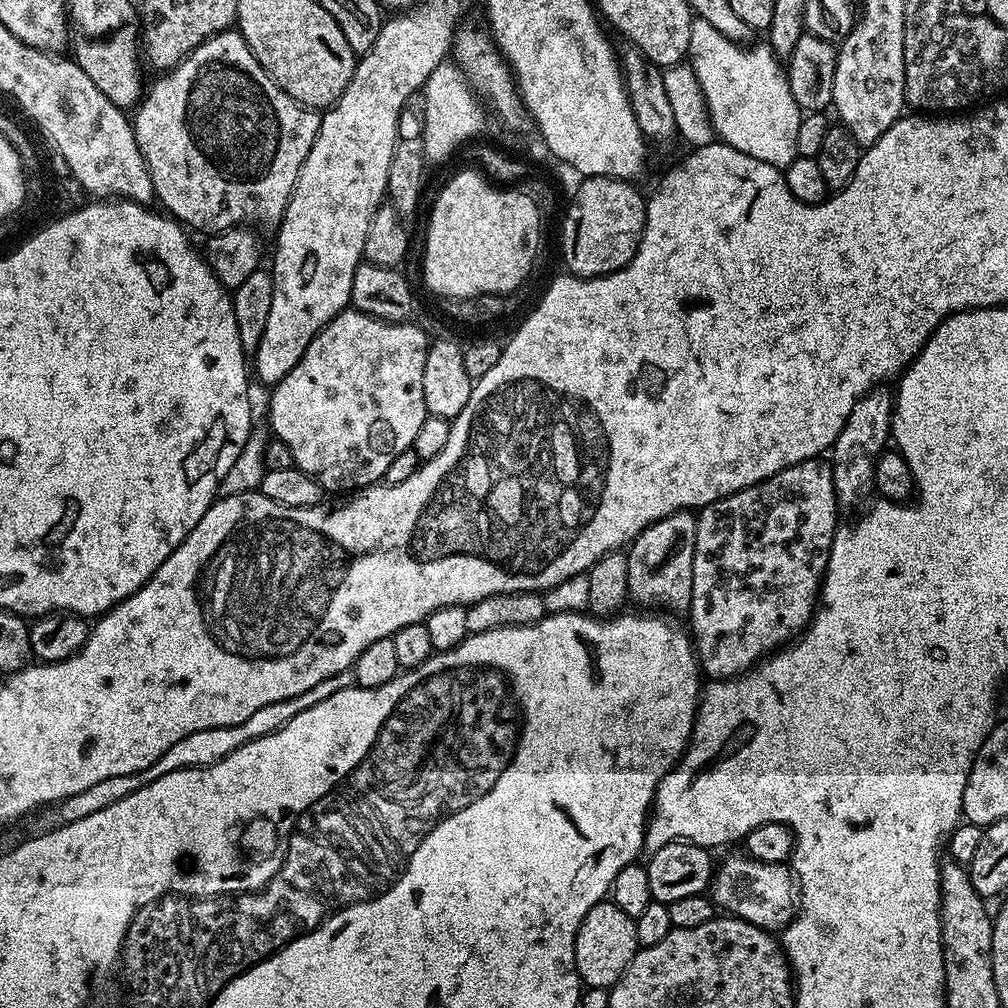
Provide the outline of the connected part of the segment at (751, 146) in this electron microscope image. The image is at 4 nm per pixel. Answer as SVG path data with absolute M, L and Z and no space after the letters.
M695 17L688 64L701 88L715 135L742 153L783 170L797 157L798 126L804 114L794 101L787 73L775 52L766 44L748 46L726 38L710 22Z

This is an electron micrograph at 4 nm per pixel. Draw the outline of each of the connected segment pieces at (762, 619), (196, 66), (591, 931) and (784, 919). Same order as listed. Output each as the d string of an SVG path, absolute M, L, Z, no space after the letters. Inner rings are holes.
M820 458L804 460L801 464L783 468L778 474L774 474L754 486L738 490L726 498L716 500L713 504L707 504L705 508L699 509L696 518L696 537L694 538L690 635L696 649L697 661L705 677L712 680L731 680L744 675L749 668L756 667L769 654L785 647L789 642L795 641L800 633L812 623L814 609L818 604L820 585L824 582L824 571L828 565L828 551L838 527L838 519L836 520L838 501L832 481L832 466L831 463L824 461L823 464L822 461L823 459Z
M236 30L220 32L216 36L211 36L209 40L197 46L185 60L180 61L175 68L165 71L161 76L164 77L154 81L149 88L147 85L146 91L131 117L134 138L138 142L140 153L148 167L155 199L161 200L165 204L163 207L181 224L189 229L197 228L200 232L208 232L207 234L225 232L227 228L257 226L256 224L279 225L288 205L290 194L298 182L302 162L306 162L306 154L310 154L310 146L314 146L316 141L316 135L320 129L321 113L304 107L294 98L290 98L290 94L281 90L272 80L272 75L258 62L258 58L254 58L250 46Z
M610 902L595 904L582 918L582 926L576 935L576 968L581 981L590 988L611 989L620 981L620 975L630 966L638 951L636 942L636 921L622 914L618 906Z
M746 854L728 856L719 861L710 885L710 896L725 913L757 924L765 930L780 930L792 921L798 908L798 892L794 887L794 873L784 864L758 862Z

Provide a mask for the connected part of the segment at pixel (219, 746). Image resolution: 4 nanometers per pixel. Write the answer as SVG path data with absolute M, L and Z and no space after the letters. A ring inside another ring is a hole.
M347 668L330 678L325 678L322 682L317 682L311 690L298 694L298 698L286 698L286 702L270 702L270 706L262 706L256 713L250 714L250 718L246 718L246 722L238 722L238 726L218 726L217 728L198 730L194 734L186 734L186 738L182 738L182 742L174 742L174 746L170 746L170 750L166 750L166 754L162 754L162 758L158 758L158 762L154 762L150 766L146 766L146 770L138 772L138 778L142 778L143 774L149 784L154 782L154 778L162 778L174 770L208 768L214 762L226 758L226 754L241 748L246 742L257 740L266 734L274 734L274 730L286 726L286 722L290 722L290 718L294 718L302 710L306 710L318 702L326 702L326 698L330 698L330 694L338 694L338 690L351 688L353 684L353 669Z

